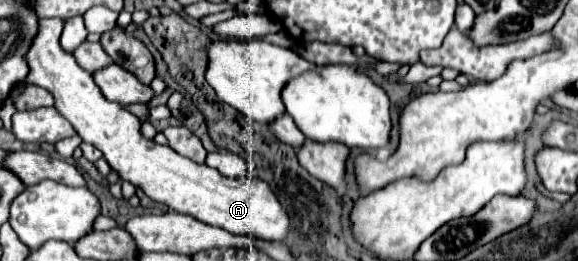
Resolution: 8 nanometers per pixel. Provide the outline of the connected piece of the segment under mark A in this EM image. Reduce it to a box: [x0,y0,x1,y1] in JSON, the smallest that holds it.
[27,18,291,242]

